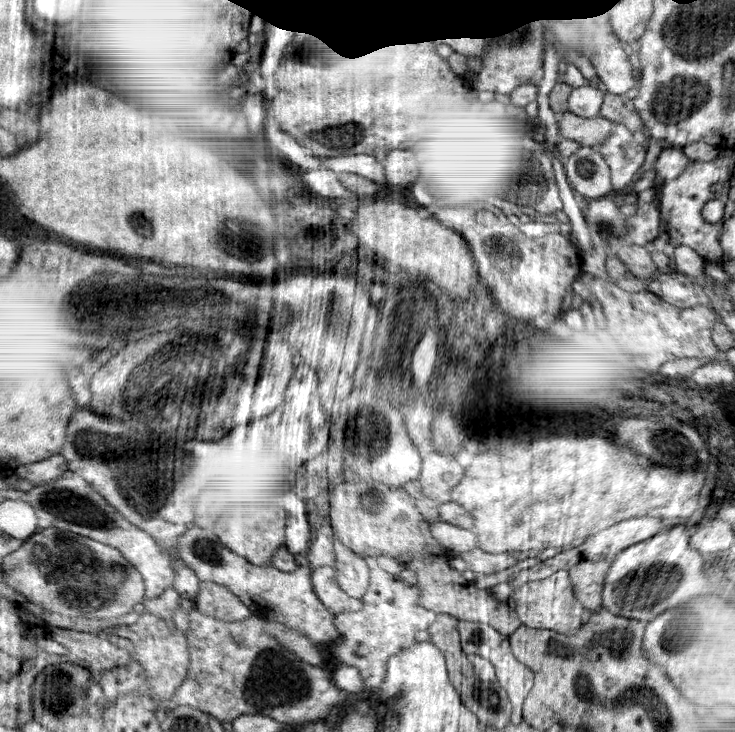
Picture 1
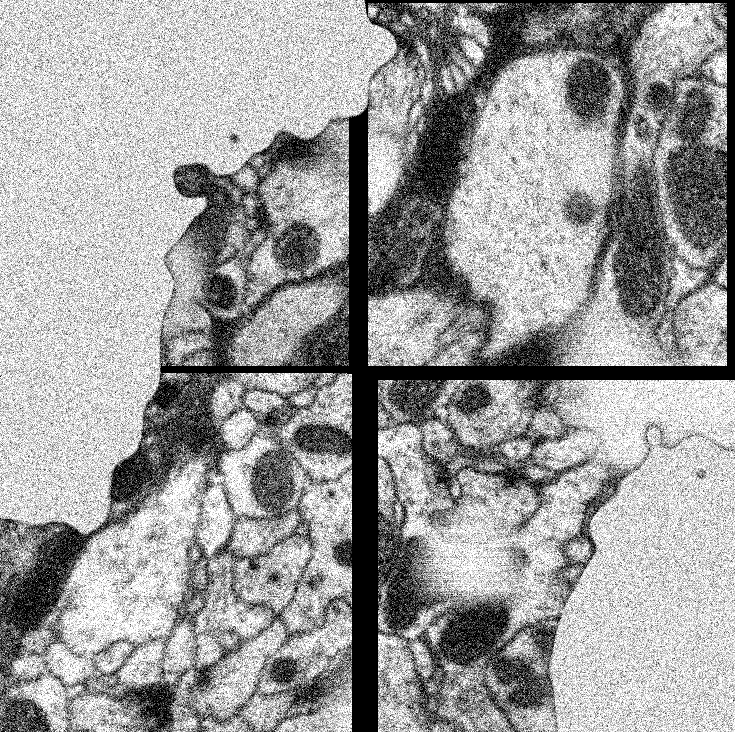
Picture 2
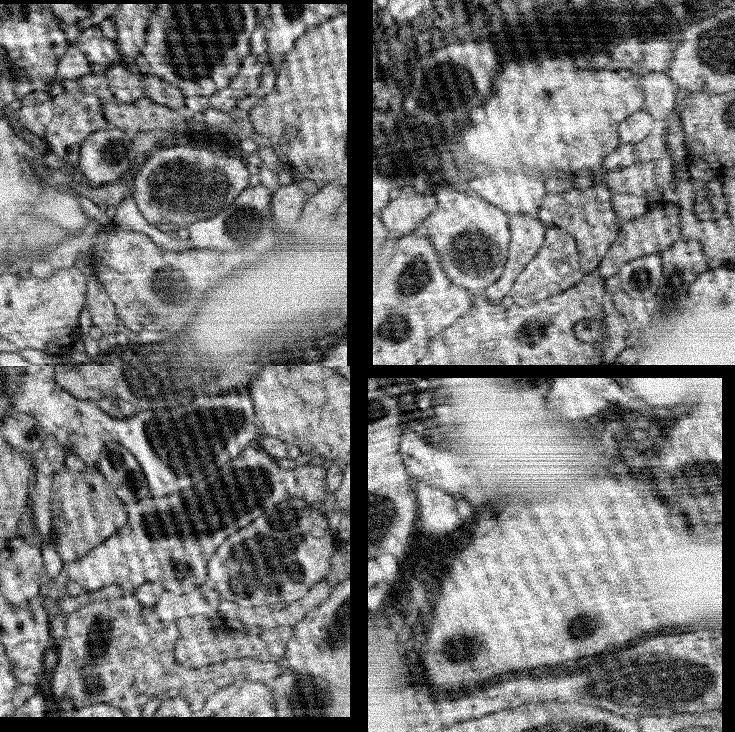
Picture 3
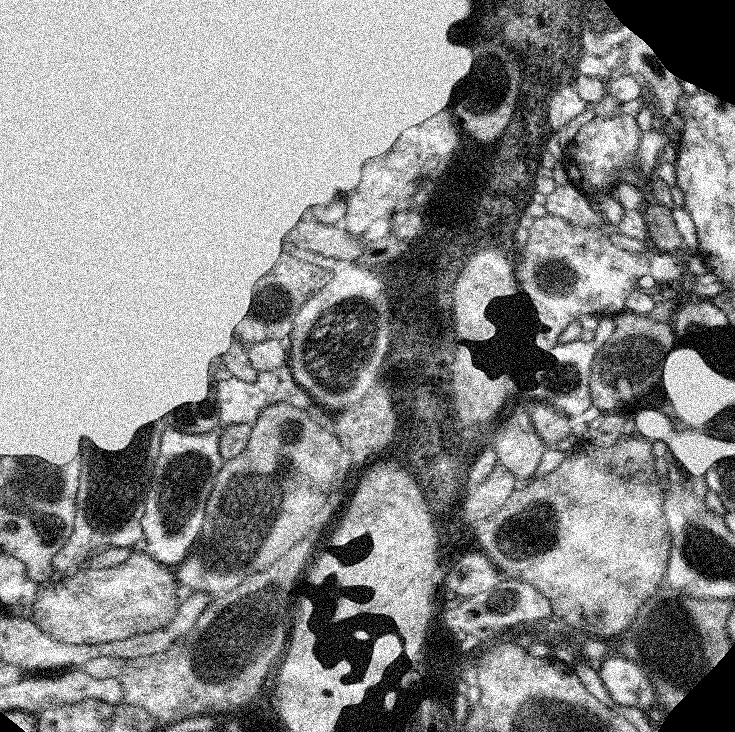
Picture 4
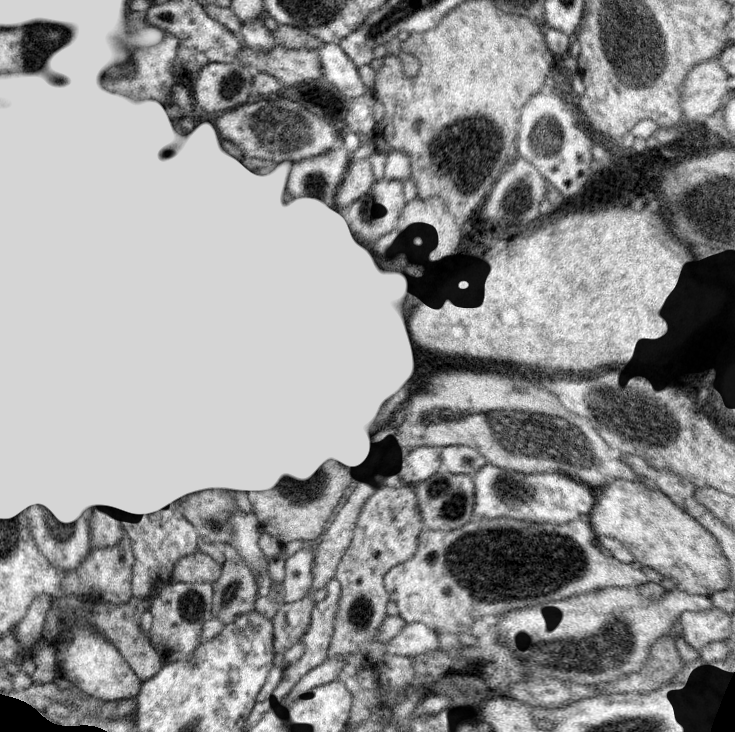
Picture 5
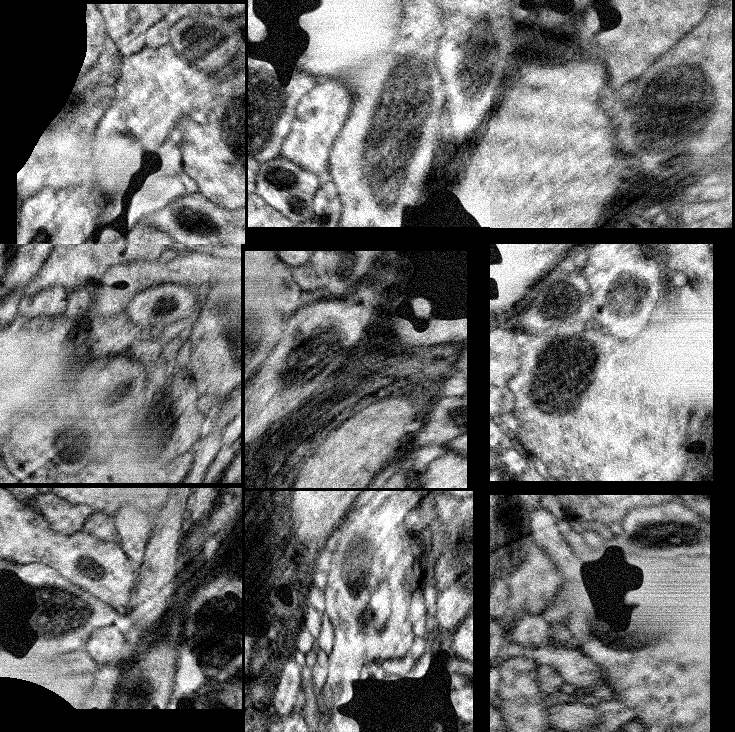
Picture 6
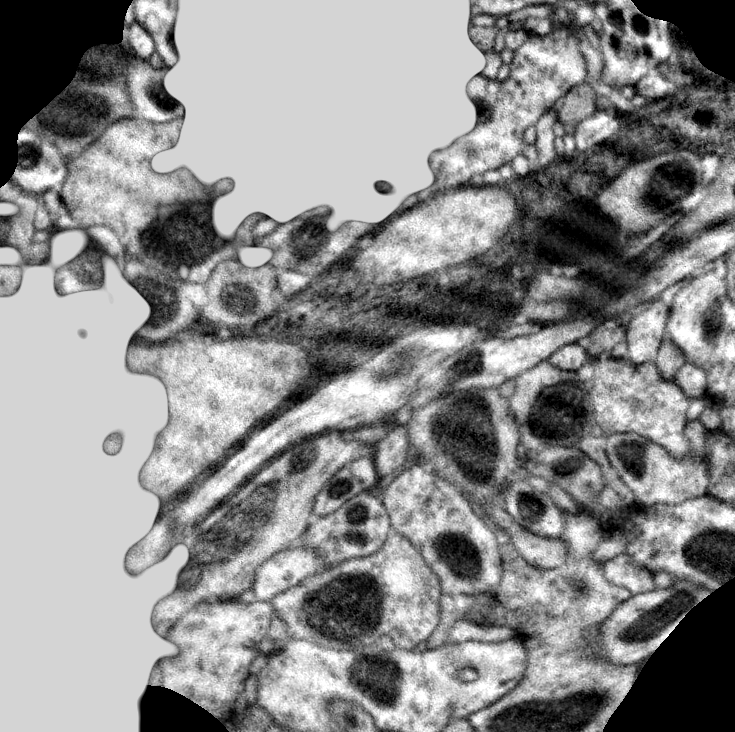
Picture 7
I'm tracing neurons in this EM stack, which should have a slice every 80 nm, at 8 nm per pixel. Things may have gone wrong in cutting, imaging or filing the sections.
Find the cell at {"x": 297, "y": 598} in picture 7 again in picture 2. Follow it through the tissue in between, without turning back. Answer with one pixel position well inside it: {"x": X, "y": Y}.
{"x": 528, "y": 588}

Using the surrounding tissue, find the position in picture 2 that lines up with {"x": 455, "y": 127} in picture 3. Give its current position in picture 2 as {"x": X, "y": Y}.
{"x": 169, "y": 476}

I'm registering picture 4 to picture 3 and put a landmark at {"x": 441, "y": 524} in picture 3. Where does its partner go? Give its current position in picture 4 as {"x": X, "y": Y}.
{"x": 464, "y": 575}

